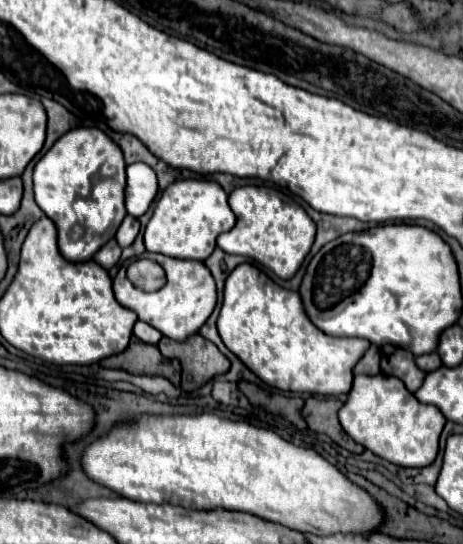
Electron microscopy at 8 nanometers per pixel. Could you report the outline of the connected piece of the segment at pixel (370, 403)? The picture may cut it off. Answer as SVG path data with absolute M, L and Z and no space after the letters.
M357 375L339 411L339 423L351 439L381 459L401 467L427 467L437 457L445 417L435 405L419 403L397 377Z

